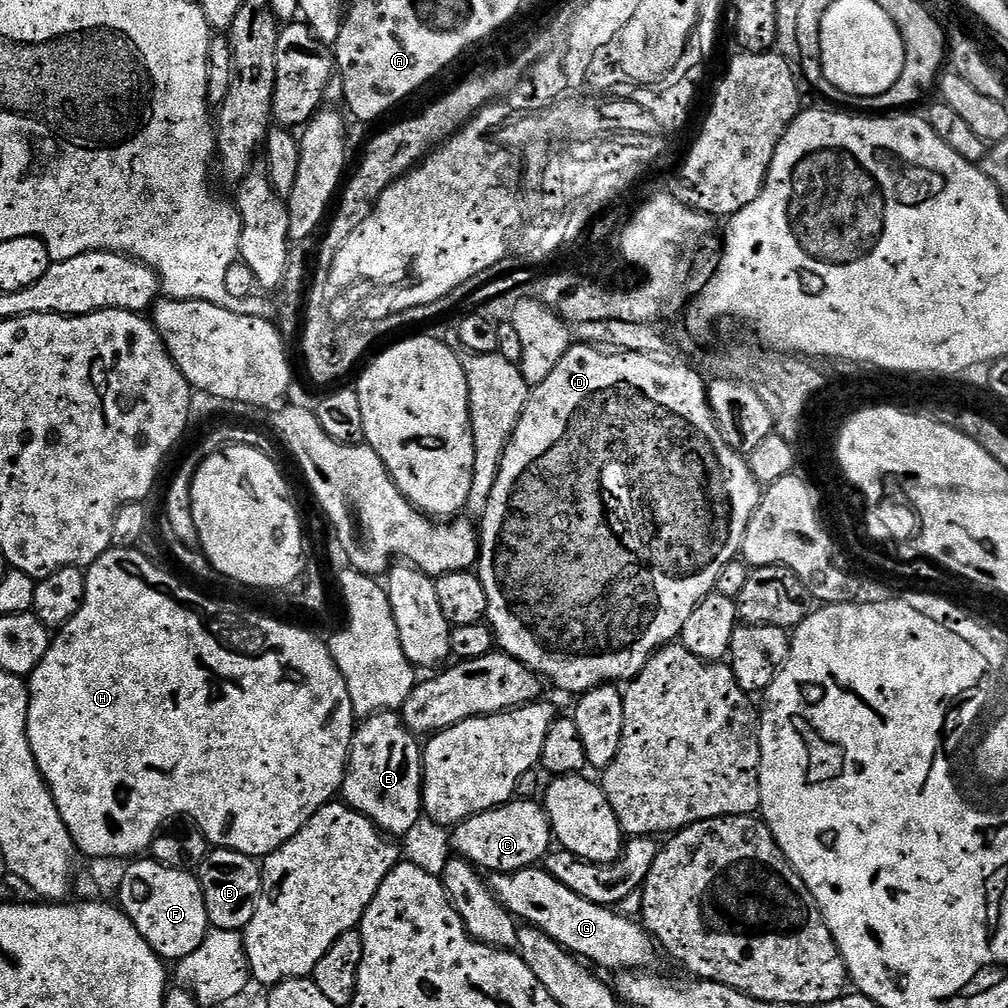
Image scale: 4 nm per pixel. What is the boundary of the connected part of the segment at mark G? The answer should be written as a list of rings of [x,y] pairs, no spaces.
[[[543,867],[495,873],[491,877],[490,887],[500,899],[500,904],[506,906],[506,910],[517,921],[542,930],[567,952],[591,962],[597,969],[648,970],[656,960],[658,945],[645,930],[643,923],[627,916],[619,916],[611,907],[578,898],[574,890],[566,890],[566,886],[545,872]]]

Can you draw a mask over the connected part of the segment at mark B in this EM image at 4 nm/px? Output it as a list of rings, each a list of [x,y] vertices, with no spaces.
[[[229,848],[209,851],[208,857],[198,869],[200,889],[206,902],[208,923],[218,930],[234,930],[243,933],[244,927],[254,918],[258,898],[262,890],[262,868],[253,857]]]

